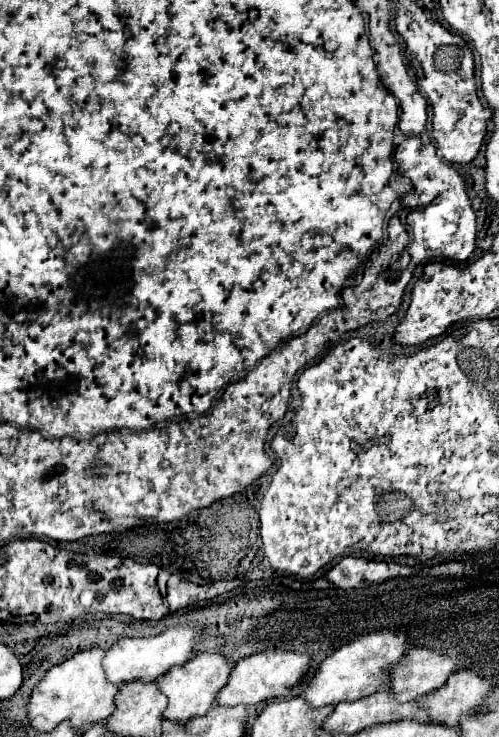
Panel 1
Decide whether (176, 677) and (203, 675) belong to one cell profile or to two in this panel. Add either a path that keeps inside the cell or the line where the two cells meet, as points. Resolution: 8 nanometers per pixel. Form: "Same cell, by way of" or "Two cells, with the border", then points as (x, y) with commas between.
Same cell, by way of (190, 681)

